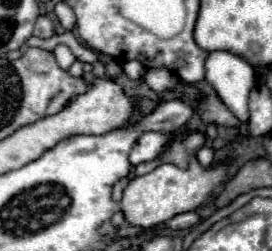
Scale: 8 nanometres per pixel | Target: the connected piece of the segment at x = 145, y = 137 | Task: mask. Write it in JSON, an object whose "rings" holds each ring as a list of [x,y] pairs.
{"rings":[[[144,132],[134,148],[130,150],[130,164],[136,166],[140,162],[148,162],[148,160],[154,160],[158,158],[158,154],[162,152],[162,148],[166,146],[166,142],[170,140],[168,138],[170,134],[164,134],[164,132]]]}

